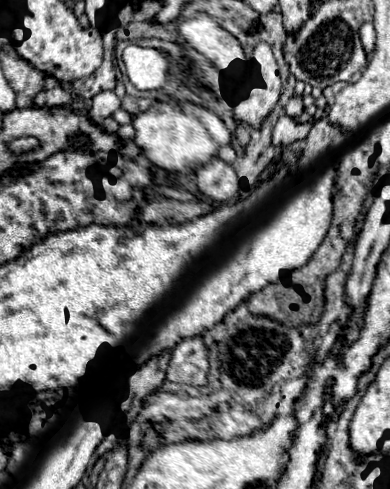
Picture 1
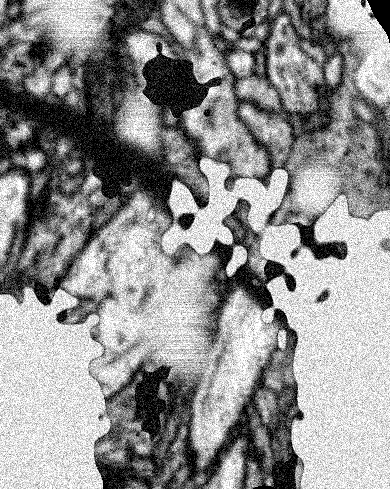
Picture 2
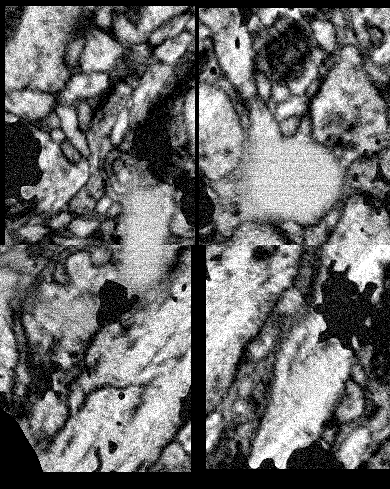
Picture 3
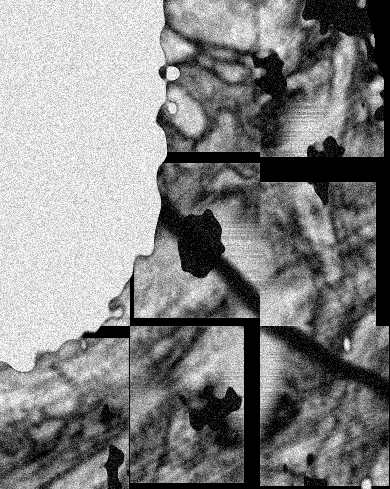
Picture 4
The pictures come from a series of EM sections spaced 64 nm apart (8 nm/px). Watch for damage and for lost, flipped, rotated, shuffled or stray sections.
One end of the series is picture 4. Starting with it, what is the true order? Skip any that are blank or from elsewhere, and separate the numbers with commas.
4, 1, 3, 2

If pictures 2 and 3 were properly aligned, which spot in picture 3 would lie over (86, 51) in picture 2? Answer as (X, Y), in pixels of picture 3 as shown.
(141, 112)

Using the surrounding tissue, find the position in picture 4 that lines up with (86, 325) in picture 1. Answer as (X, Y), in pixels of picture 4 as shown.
(49, 377)

